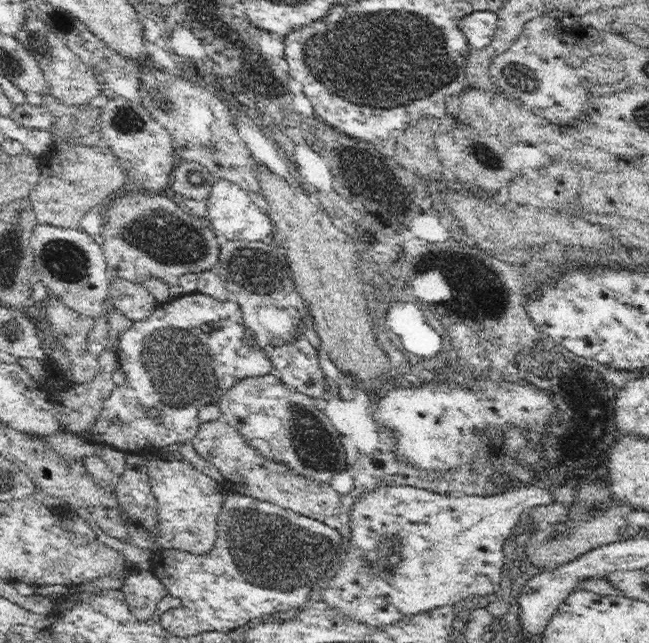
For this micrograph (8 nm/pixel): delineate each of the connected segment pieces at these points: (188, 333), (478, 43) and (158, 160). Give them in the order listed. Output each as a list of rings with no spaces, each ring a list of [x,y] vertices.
[[[183,293],[170,298],[168,301],[159,303],[158,307],[153,310],[149,318],[143,319],[142,321],[136,321],[134,326],[128,328],[126,331],[121,331],[118,334],[115,348],[117,350],[117,358],[119,359],[120,368],[123,372],[123,381],[120,383],[122,394],[124,394],[124,388],[126,388],[126,394],[128,394],[128,396],[130,396],[130,394],[134,394],[132,398],[128,398],[132,404],[134,404],[134,402],[138,402],[138,404],[142,404],[142,406],[158,408],[158,410],[160,410],[160,418],[162,418],[162,424],[156,424],[156,426],[154,426],[154,424],[152,424],[152,422],[144,416],[144,410],[142,410],[142,408],[140,408],[140,410],[130,410],[128,418],[124,420],[124,422],[126,422],[126,426],[124,426],[124,434],[122,434],[122,428],[118,428],[118,426],[98,426],[98,417],[96,416],[96,420],[90,424],[90,429],[82,433],[82,437],[84,437],[83,439],[87,443],[98,446],[94,454],[96,454],[97,457],[108,465],[108,468],[113,473],[115,478],[120,477],[122,472],[124,472],[126,462],[126,453],[123,451],[124,444],[128,444],[128,450],[132,450],[131,452],[137,453],[140,452],[140,450],[144,450],[144,447],[164,447],[172,444],[182,446],[186,443],[190,443],[196,435],[196,432],[199,430],[200,422],[198,422],[197,412],[200,408],[202,408],[202,406],[213,403],[218,404],[219,398],[223,394],[226,394],[226,391],[230,388],[231,384],[240,378],[272,375],[275,373],[274,364],[270,361],[267,350],[257,344],[257,340],[254,339],[254,332],[250,331],[250,328],[246,327],[244,314],[242,313],[240,306],[236,302],[218,301],[217,299],[201,293]]]
[[[471,11],[470,14],[458,18],[456,24],[466,37],[467,44],[479,50],[487,47],[493,41],[498,17],[495,11]]]
[[[124,96],[110,98],[101,109],[101,140],[123,161],[130,172],[133,185],[156,192],[167,187],[175,164],[170,137],[137,102],[130,102]]]

